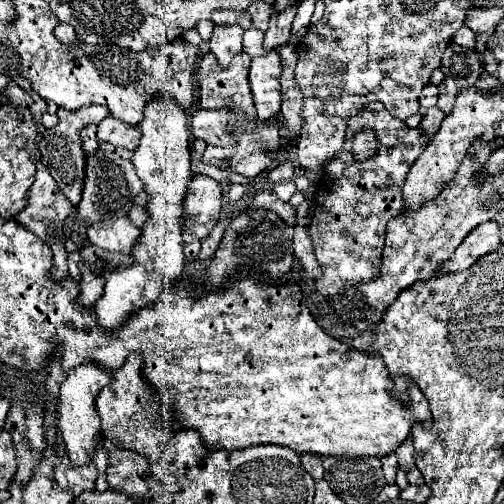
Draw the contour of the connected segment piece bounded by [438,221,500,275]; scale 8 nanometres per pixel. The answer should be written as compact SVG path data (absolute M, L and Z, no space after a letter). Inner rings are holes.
M496 221L482 223L480 227L474 227L464 237L458 251L452 255L452 259L448 263L444 263L440 267L438 275L446 273L446 271L464 271L464 269L468 269L478 257L494 251L498 245L500 245L500 225Z

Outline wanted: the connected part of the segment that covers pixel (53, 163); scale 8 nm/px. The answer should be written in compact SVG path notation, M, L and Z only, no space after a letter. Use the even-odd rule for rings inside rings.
M88 105L88 107L82 107L80 111L64 111L64 109L58 109L58 117L60 117L60 123L52 129L46 129L42 133L42 139L40 139L40 153L42 153L42 161L48 163L48 169L54 177L54 181L58 183L60 191L72 201L72 205L78 205L80 201L80 189L82 189L82 179L84 179L84 155L74 155L74 149L80 149L82 143L80 143L80 129L84 125L90 125L90 123L100 123L102 119L108 117L108 109L106 107L100 107L100 105Z

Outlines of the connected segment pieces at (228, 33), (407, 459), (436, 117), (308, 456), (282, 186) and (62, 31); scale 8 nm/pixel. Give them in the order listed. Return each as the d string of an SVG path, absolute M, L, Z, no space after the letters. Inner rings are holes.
M214 25L214 33L208 47L216 55L222 69L228 69L232 57L242 51L242 33L244 31L236 25Z
M408 437L408 439L400 445L400 449L396 449L394 453L396 453L396 457L398 457L398 467L400 467L402 471L410 471L410 469L416 467L416 463L414 463L414 443L412 443L412 437Z
M430 107L428 113L426 113L426 117L424 117L424 121L420 123L420 129L422 129L426 135L432 137L432 135L440 129L442 119L444 119L444 113L442 113L438 107Z
M302 453L300 461L304 465L304 469L314 477L314 481L324 479L324 467L322 467L322 457L316 453Z
M284 181L284 183L276 183L276 185L274 185L274 193L276 193L282 201L290 201L290 197L292 197L294 191L296 191L294 181Z
M64 23L58 25L58 38L67 44L76 44L78 42L78 37L76 37L74 29L70 25L64 25Z

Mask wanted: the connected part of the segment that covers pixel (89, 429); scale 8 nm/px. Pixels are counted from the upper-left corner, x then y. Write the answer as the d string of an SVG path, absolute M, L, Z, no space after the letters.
M80 363L74 367L66 381L60 385L60 395L58 395L58 427L60 435L64 439L66 451L72 459L72 465L84 465L92 459L94 455L94 439L100 435L100 419L96 417L94 411L94 397L100 393L102 387L106 387L112 379L112 373L104 371L98 363Z

